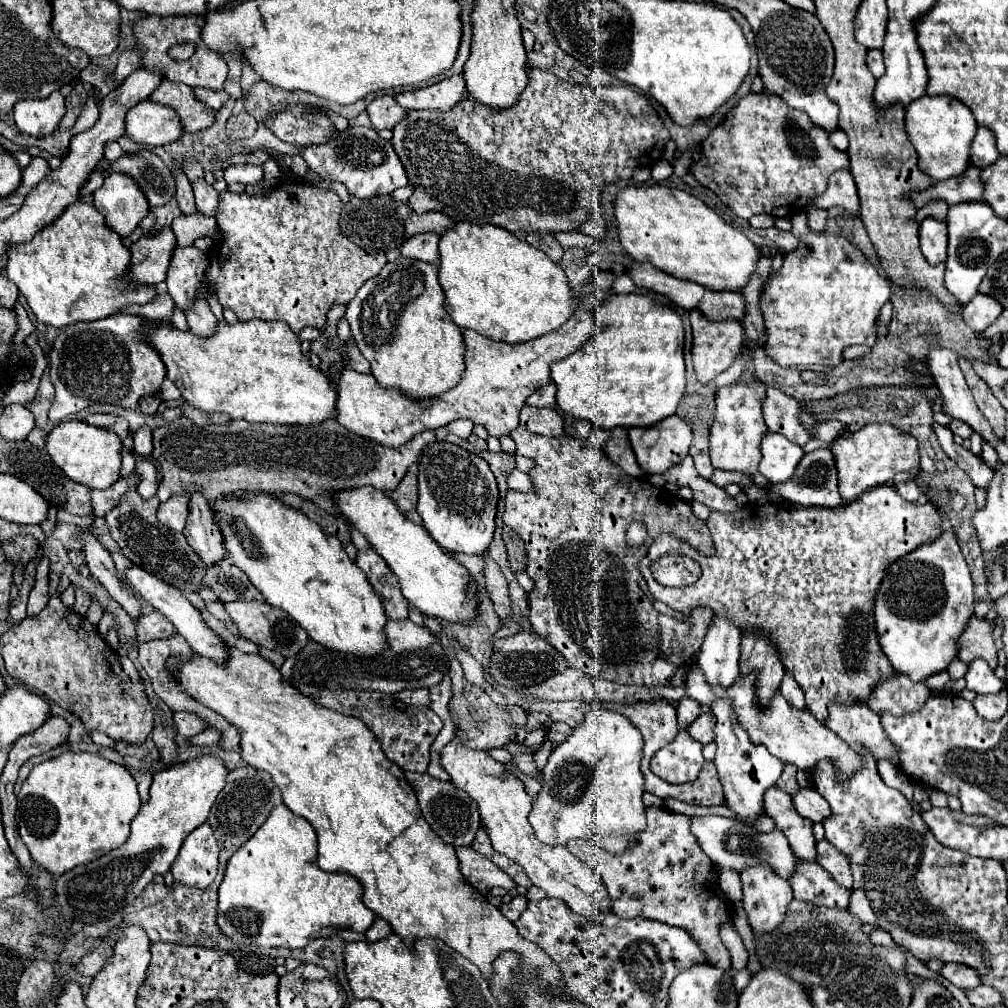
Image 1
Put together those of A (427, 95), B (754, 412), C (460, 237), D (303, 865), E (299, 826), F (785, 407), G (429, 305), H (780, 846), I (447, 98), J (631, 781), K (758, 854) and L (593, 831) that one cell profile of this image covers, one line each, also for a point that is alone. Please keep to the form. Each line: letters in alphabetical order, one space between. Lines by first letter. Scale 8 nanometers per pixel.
A I
B
C
D E
F
G
H K
J L

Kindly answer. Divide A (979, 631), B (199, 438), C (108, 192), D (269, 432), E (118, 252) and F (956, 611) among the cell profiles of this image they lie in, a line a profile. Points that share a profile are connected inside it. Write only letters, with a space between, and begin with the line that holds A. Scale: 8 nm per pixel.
A
B D
C
E
F

